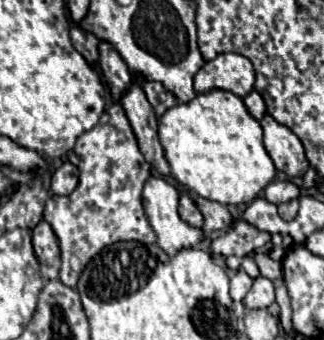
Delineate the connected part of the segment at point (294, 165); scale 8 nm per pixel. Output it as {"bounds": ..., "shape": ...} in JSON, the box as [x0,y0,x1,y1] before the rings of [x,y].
{"bounds":[261,114,307,176],"shape":[[[269,114],[261,118],[261,126],[263,144],[275,162],[275,168],[287,176],[301,176],[307,170],[307,158],[301,140],[285,124],[279,124]]]}

